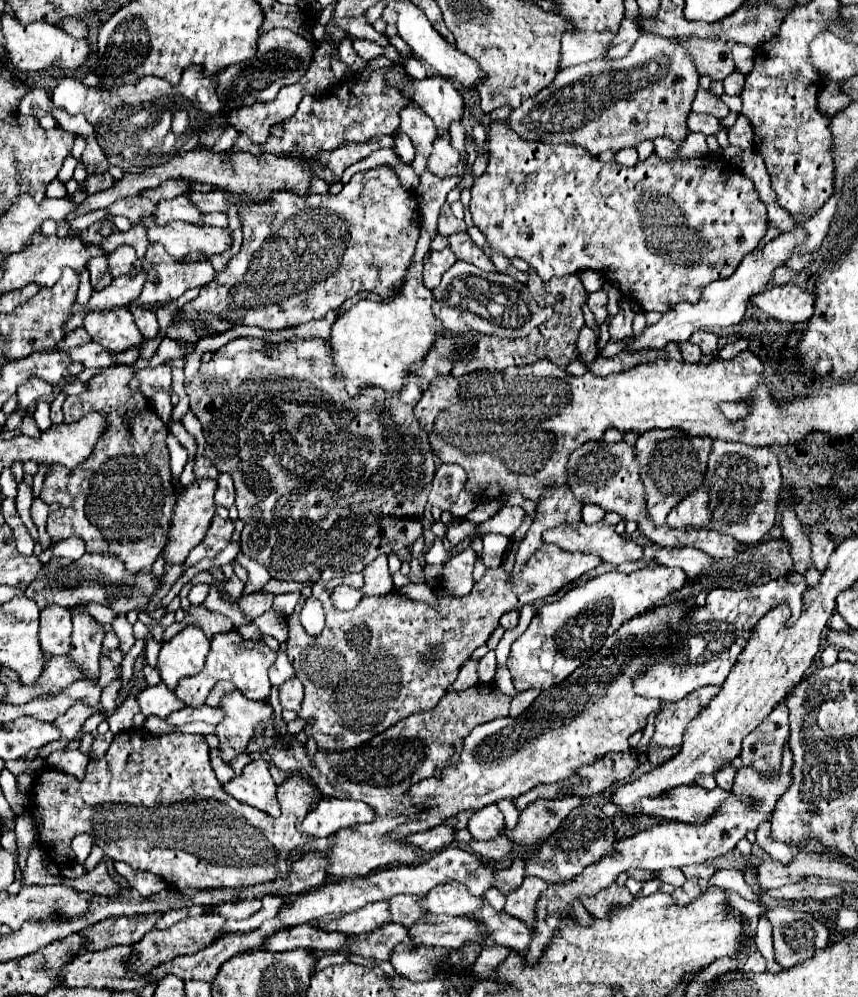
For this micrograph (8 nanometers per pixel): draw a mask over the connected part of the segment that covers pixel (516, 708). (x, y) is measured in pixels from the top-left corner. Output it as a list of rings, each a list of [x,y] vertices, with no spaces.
[[[525,690],[525,692],[517,692],[517,696],[513,698],[513,702],[511,702],[511,712],[509,712],[509,716],[517,716],[517,714],[521,714],[523,710],[527,710],[529,708],[529,704],[537,698],[537,694],[539,694],[539,690]]]

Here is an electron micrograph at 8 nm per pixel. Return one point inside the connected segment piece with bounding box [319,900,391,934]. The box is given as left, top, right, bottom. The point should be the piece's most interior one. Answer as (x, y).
(370, 918)

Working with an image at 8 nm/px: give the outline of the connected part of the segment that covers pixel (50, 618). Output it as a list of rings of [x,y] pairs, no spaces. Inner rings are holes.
[[[49,606],[41,612],[41,648],[47,654],[69,654],[73,624],[69,608]]]

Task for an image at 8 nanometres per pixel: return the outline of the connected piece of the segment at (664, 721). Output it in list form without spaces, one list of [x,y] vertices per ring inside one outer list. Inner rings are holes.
[[[709,686],[695,690],[677,702],[667,702],[663,710],[657,714],[653,742],[657,746],[667,746],[667,748],[681,746],[687,724],[711,702],[711,698],[717,692],[719,692],[717,686]]]

